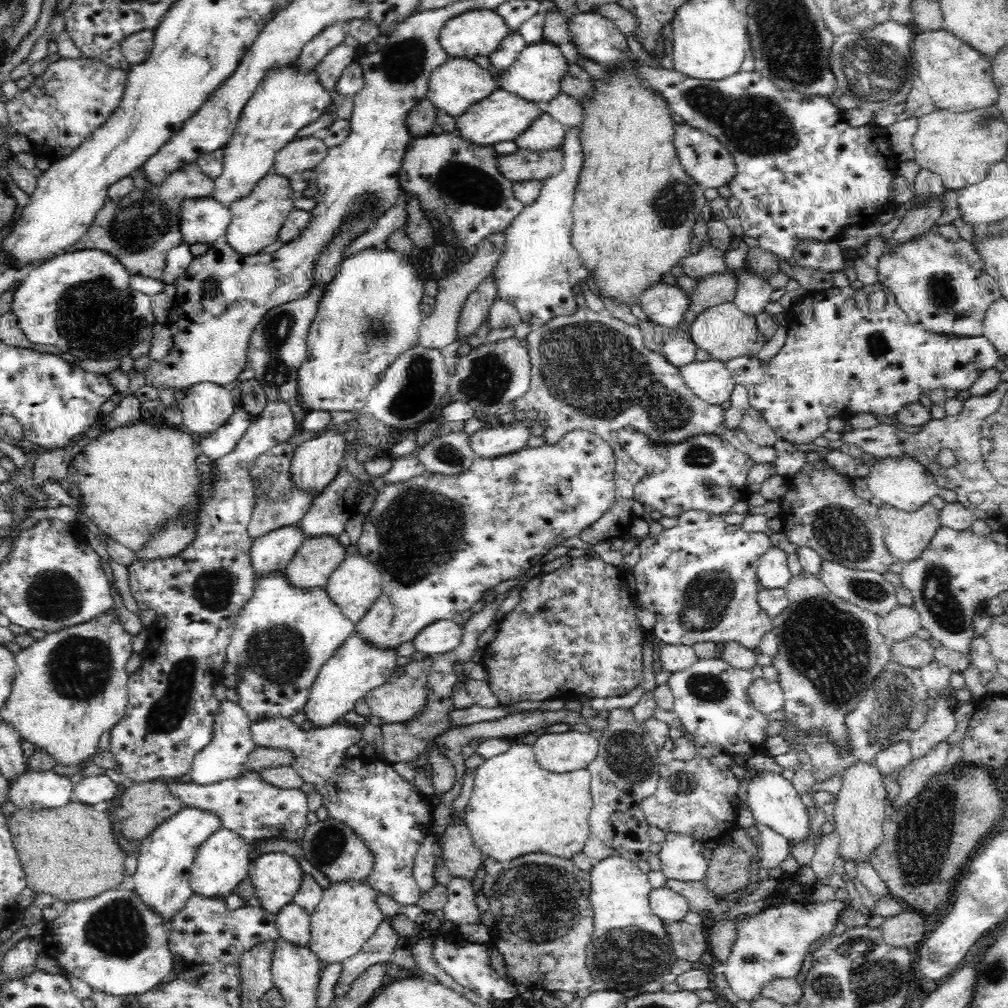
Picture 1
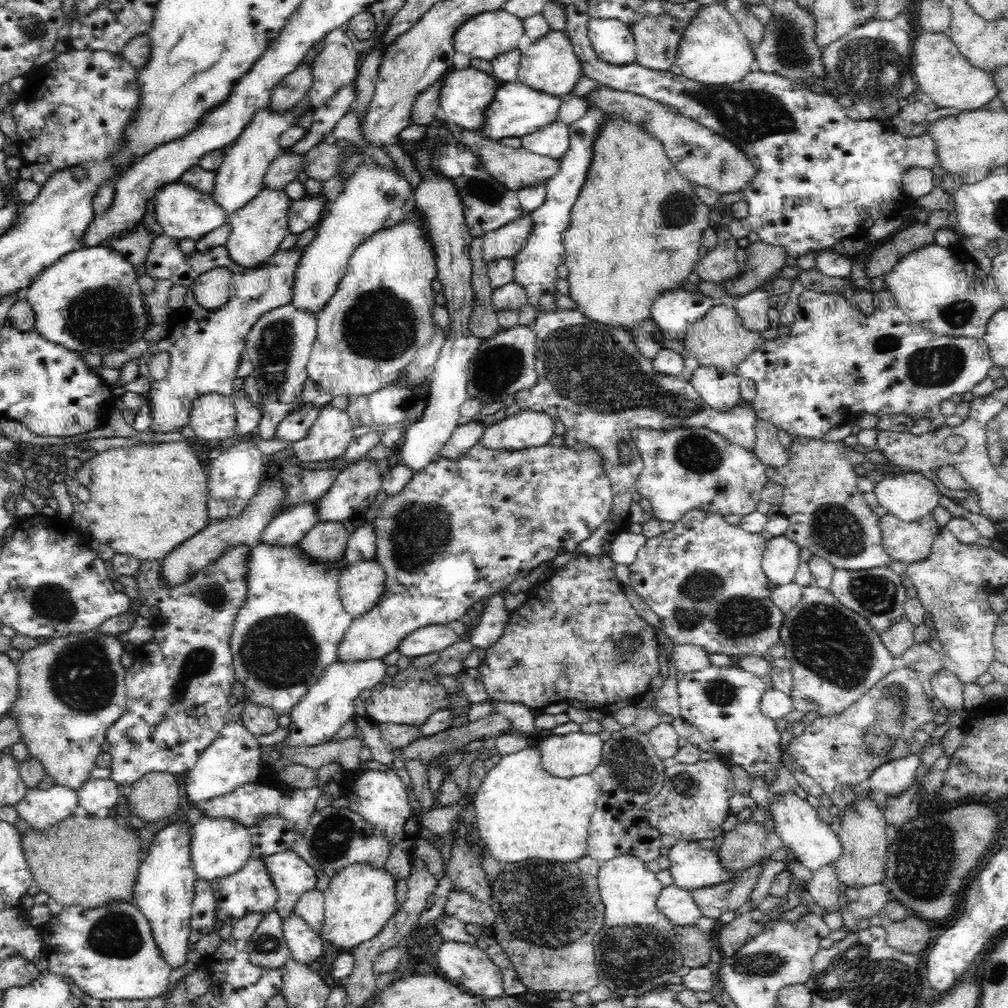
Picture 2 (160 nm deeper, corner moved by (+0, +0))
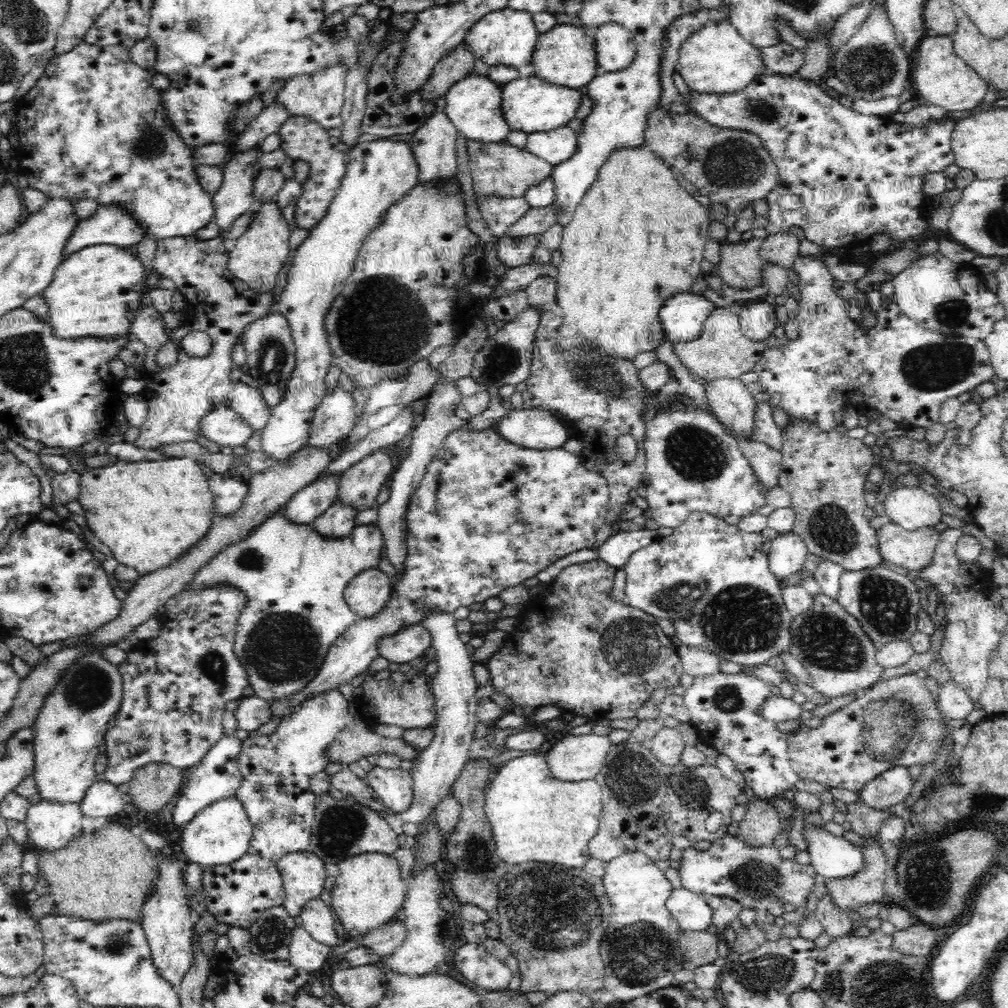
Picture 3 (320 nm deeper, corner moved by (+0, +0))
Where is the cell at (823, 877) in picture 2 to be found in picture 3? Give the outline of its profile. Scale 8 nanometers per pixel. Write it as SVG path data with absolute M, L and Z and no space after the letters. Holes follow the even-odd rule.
M830 893L822 897L818 902L816 919L821 922L823 932L835 940L852 932L853 920L847 912L836 908L836 905L832 903Z

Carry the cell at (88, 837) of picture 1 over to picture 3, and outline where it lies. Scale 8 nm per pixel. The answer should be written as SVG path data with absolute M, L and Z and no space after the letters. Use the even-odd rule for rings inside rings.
M113 819L102 830L83 832L60 850L42 850L38 868L50 886L59 915L91 922L120 919L141 923L143 905L159 878L160 860L140 837Z

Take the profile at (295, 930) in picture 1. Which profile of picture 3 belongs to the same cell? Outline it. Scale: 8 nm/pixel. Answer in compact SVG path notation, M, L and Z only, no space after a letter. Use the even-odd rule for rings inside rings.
M296 926L292 934L288 960L292 965L308 971L323 970L329 962L332 948L312 939L303 926Z

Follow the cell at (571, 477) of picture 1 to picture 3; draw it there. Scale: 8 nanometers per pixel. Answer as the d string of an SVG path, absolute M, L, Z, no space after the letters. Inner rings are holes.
M464 426L450 432L439 449L410 498L406 511L406 568L404 574L397 572L398 585L393 588L388 604L372 618L360 618L343 632L329 648L316 678L302 690L288 698L270 701L271 718L283 719L306 698L312 698L324 690L348 686L350 680L364 673L372 660L379 656L377 642L380 638L396 634L416 623L421 624L427 610L453 614L460 606L468 607L474 602L484 604L488 598L498 597L502 590L536 576L559 558L576 550L592 548L598 530L607 524L608 481L585 468L579 456L566 452L564 447L534 450L507 442L497 430L473 432Z

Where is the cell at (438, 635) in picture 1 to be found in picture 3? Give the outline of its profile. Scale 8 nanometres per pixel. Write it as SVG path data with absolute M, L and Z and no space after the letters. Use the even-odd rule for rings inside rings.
M420 623L403 628L396 634L382 637L377 642L379 655L388 662L398 662L398 664L421 657L430 646L430 633Z

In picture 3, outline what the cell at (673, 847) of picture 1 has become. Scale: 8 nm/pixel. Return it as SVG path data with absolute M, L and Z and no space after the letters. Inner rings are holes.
M726 835L715 840L708 850L684 848L679 867L682 887L703 896L728 896L743 908L764 910L774 917L782 917L788 910L805 907L810 893L816 888L816 870L810 864L799 864L784 859L780 849L769 844L752 847L737 835Z

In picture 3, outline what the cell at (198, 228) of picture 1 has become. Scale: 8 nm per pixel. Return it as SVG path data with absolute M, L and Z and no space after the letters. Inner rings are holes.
M82 42L68 53L50 59L36 85L22 98L16 100L15 104L17 115L14 123L17 126L18 146L15 149L14 157L19 161L18 171L27 176L26 186L44 193L48 199L78 201L89 198L95 200L98 206L117 204L128 214L134 216L145 232L150 236L154 236L157 241L164 240L164 238L194 236L197 230L204 228L208 221L213 219L215 213L213 196L205 192L200 181L198 181L198 175L196 175L197 166L194 165L192 149L180 137L180 133L172 127L168 111L162 105L160 92L152 87L154 75L153 71L146 70L132 62L129 50L122 46L102 47Z

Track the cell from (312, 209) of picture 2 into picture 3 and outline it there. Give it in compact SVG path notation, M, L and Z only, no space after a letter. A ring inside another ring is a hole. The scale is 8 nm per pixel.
M289 116L277 133L280 137L279 149L283 150L286 156L305 160L309 164L310 174L308 180L302 183L302 194L294 210L294 221L298 228L310 230L324 218L332 199L340 189L347 164L344 161L344 148L330 142L327 129L302 116Z

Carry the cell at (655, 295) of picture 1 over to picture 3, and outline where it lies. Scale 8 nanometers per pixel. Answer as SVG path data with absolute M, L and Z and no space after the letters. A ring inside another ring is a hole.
M684 292L668 298L658 314L667 338L672 343L684 343L702 334L702 324L716 307L704 295Z

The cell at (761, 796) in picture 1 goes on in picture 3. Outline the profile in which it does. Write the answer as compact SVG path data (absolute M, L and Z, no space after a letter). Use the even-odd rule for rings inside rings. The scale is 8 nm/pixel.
M805 824L804 836L807 844L806 850L810 854L810 865L814 867L818 875L824 876L825 880L851 878L860 870L863 870L864 855L856 845L850 843L844 837L836 837L817 824Z

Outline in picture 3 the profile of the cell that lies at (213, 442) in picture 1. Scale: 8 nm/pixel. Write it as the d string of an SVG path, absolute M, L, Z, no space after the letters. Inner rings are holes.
M236 381L229 395L230 409L240 414L240 417L254 430L262 431L270 418L271 407L265 402L262 392L254 385L248 385L244 381Z

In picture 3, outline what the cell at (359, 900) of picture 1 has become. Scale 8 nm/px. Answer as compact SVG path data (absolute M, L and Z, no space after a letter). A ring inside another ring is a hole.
M367 852L357 854L338 864L338 876L332 888L332 905L333 916L337 915L338 921L346 930L348 938L359 938L372 932L382 924L390 922L396 914L401 914L402 906L407 892L407 881L402 879L402 872L398 860L392 855L386 855L378 852Z

